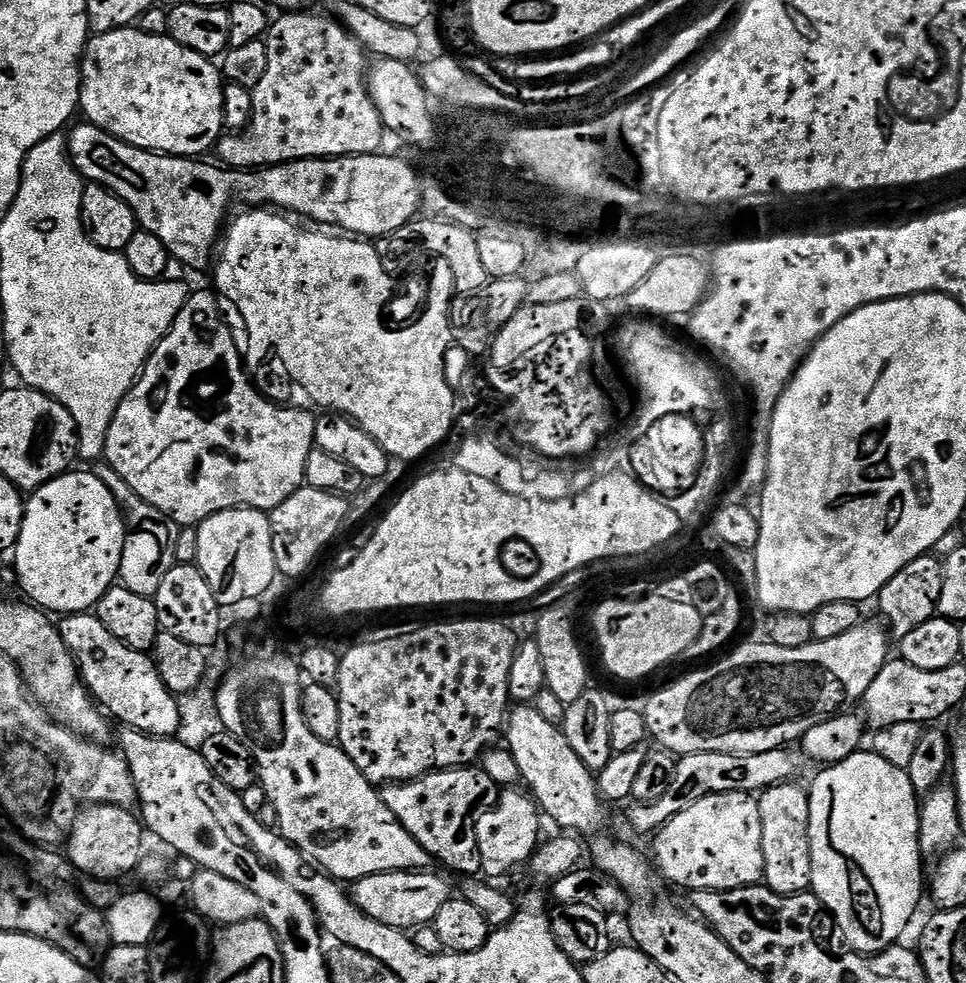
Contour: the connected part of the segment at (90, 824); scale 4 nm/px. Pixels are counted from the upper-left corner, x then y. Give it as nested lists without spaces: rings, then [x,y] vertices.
[[[89,804],[72,823],[66,841],[66,859],[77,873],[94,880],[119,881],[119,876],[139,869],[144,851],[146,829],[132,808],[117,804]]]

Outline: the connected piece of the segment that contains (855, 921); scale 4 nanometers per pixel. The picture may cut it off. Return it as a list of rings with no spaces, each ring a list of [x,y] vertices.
[[[861,750],[850,754],[837,764],[830,764],[819,769],[820,773],[812,780],[812,788],[807,789],[808,801],[810,802],[810,858],[812,859],[812,886],[811,891],[824,904],[832,914],[832,919],[836,921],[837,928],[847,947],[853,952],[863,952],[871,954],[874,952],[884,952],[897,943],[896,940],[908,928],[908,923],[912,920],[912,915],[916,912],[916,907],[920,904],[920,899],[926,896],[926,872],[920,865],[922,853],[920,851],[920,804],[918,803],[918,793],[910,782],[907,771],[898,766],[886,762],[885,758],[878,755],[873,750]]]

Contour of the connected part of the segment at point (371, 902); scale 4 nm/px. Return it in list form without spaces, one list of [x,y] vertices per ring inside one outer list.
[[[413,870],[370,874],[370,878],[362,878],[351,885],[350,895],[354,903],[370,918],[391,928],[412,930],[436,921],[438,910],[442,910],[442,906],[453,899],[454,892],[448,885],[447,878],[439,876],[436,870]]]

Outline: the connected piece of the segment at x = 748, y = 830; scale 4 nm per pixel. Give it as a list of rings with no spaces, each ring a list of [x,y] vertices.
[[[747,792],[714,794],[694,802],[690,810],[682,810],[669,824],[655,833],[656,856],[654,864],[659,875],[672,884],[681,884],[687,890],[734,890],[759,885],[764,879],[762,854],[762,814],[760,801]]]

